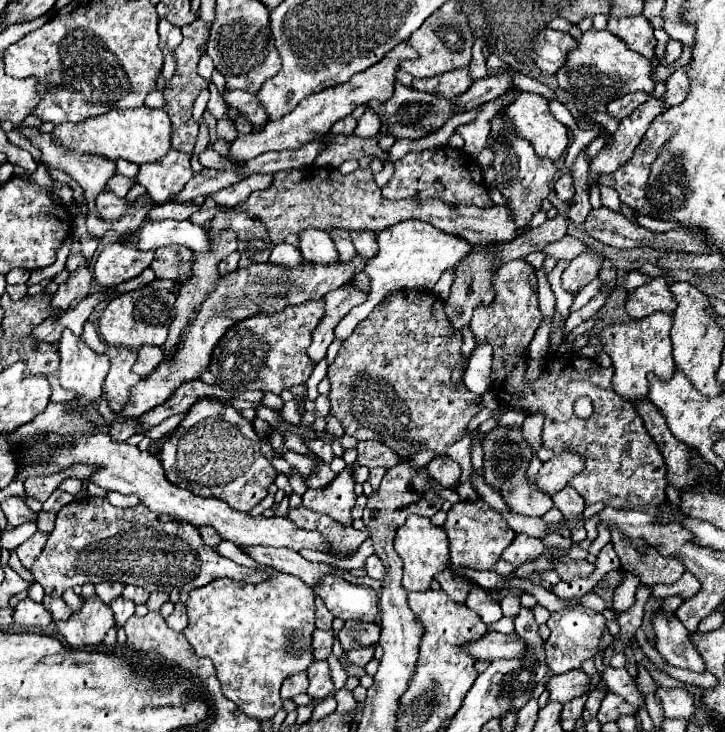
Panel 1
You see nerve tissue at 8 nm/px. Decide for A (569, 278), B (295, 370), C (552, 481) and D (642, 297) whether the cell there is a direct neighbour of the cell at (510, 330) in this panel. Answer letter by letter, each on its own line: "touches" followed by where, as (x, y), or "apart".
A: apart
B: apart
C: touches (580, 454)
D: apart

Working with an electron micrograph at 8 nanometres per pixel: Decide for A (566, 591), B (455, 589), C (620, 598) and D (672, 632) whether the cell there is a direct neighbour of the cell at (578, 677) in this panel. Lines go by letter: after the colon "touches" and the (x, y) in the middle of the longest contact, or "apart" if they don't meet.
A: apart
B: apart
C: apart
D: apart

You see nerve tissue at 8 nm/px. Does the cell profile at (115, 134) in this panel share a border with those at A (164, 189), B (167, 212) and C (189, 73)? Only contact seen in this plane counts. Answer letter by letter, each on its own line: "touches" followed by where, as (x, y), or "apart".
A: touches (156, 161)
B: apart
C: touches (171, 125)

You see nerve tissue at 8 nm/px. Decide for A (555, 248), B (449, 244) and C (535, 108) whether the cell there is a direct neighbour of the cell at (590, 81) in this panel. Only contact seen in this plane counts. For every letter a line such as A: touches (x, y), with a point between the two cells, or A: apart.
A: apart
B: apart
C: apart

